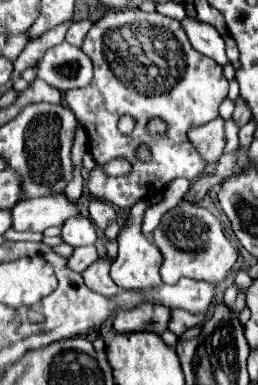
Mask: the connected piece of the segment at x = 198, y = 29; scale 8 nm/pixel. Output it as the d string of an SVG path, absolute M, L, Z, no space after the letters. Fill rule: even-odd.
M186 16L182 20L182 28L184 28L184 32L186 32L186 36L188 36L194 50L210 56L220 66L224 66L228 62L226 52L224 52L224 40L222 40L220 32L214 26L204 24L198 18Z

